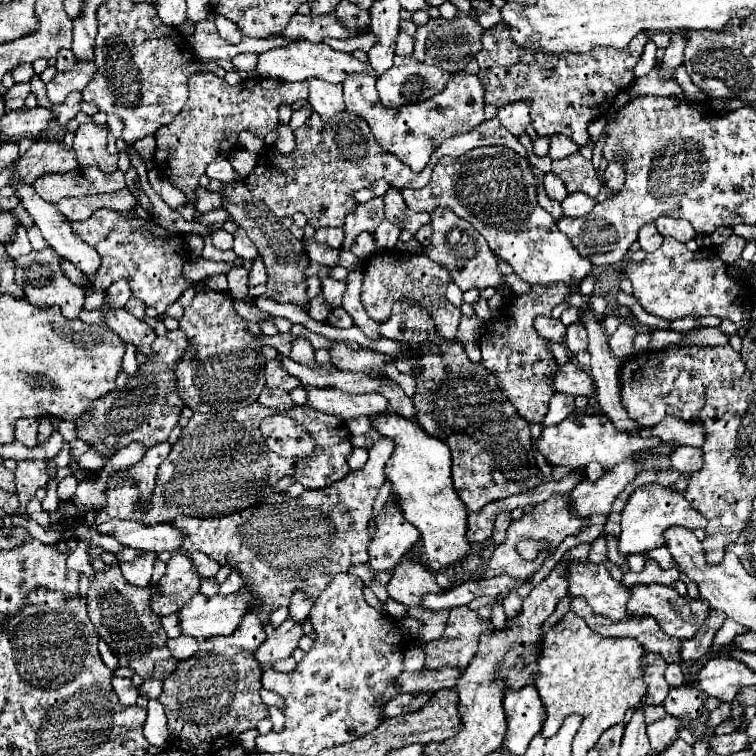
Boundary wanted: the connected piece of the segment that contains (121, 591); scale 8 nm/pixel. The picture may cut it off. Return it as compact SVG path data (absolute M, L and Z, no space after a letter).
M106 566L102 572L96 572L86 600L88 618L94 624L96 634L110 646L120 666L134 670L142 680L164 680L174 672L178 662L166 648L168 636L160 624L160 618L154 616L148 606L150 588L130 586L122 576L120 566Z

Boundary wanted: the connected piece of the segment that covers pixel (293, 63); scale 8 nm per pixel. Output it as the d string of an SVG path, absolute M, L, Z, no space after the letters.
M304 40L292 42L284 48L272 48L264 54L258 54L258 64L256 64L254 72L260 78L272 78L272 80L282 80L282 82L302 82L308 78L320 78L320 80L332 82L332 84L342 84L346 80L346 76L352 72L366 72L366 74L376 76L376 72L370 68L370 64L356 60L352 54L332 50L330 46L326 46L322 42L312 44L312 42L304 42Z

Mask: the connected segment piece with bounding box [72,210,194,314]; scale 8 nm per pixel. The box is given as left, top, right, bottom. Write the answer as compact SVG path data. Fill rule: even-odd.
M96 210L86 222L74 222L72 226L74 234L80 234L80 238L92 246L102 260L94 278L84 276L84 286L88 292L108 290L112 282L124 278L130 284L134 298L156 308L158 314L164 314L166 308L194 284L182 276L182 266L188 260L182 236L168 232L152 218L140 218L136 214L122 218L122 214L114 214L114 210Z

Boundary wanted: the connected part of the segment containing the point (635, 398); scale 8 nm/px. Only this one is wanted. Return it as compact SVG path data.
M666 346L662 350L646 350L622 362L620 366L620 396L622 406L644 428L662 422L668 416L694 420L706 404L704 390L714 380L740 378L746 362L738 350L726 346Z

